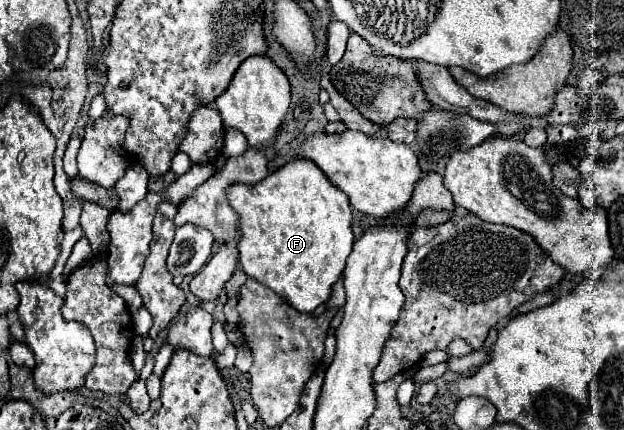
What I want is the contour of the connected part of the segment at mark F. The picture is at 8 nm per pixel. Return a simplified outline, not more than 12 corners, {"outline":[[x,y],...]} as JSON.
{"outline":[[314,162],[230,186],[242,270],[312,312],[352,252]]}

